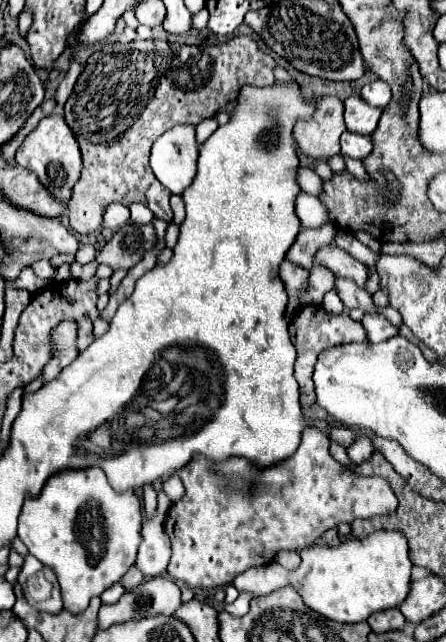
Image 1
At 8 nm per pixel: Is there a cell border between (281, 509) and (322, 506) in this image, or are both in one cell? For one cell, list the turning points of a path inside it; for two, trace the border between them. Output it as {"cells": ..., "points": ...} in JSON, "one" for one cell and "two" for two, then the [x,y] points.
{"cells":"one","points":[[302,504]]}

